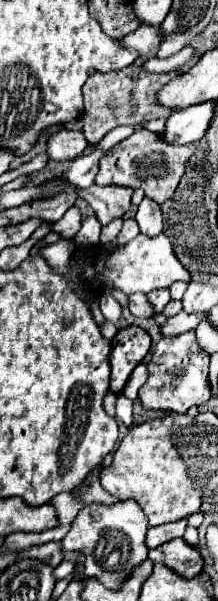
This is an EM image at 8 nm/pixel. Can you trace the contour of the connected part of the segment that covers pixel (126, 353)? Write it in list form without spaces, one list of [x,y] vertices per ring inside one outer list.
[[[138,326],[124,328],[114,336],[112,354],[110,354],[110,366],[112,366],[110,392],[120,394],[124,390],[132,370],[144,360],[150,346],[152,346],[152,340],[148,332],[144,332]]]

